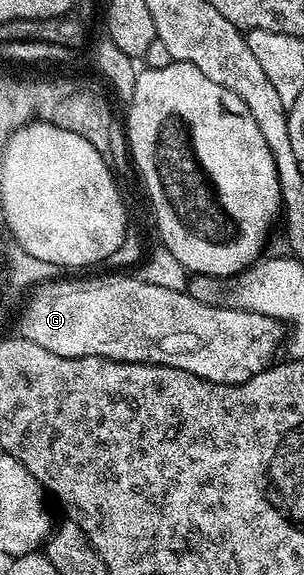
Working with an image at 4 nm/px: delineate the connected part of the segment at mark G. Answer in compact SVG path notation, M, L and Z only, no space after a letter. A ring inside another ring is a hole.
M116 271L104 275L108 277L92 277L89 281L55 279L41 284L27 298L19 314L19 336L25 337L30 343L38 343L38 347L46 347L46 351L54 351L54 355L105 357L143 365L169 365L219 385L246 383L246 379L258 375L277 360L276 352L279 349L281 352L286 329L273 317L267 317L265 313L252 313L248 309L229 307L227 304L207 305L206 302L191 297L188 291L152 285L140 275L123 275L123 272Z

